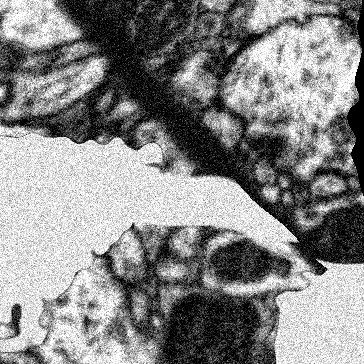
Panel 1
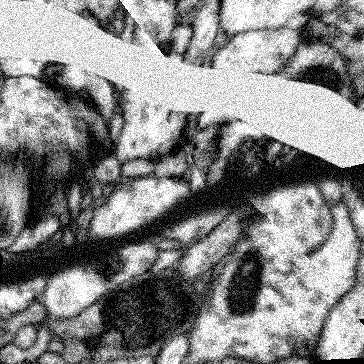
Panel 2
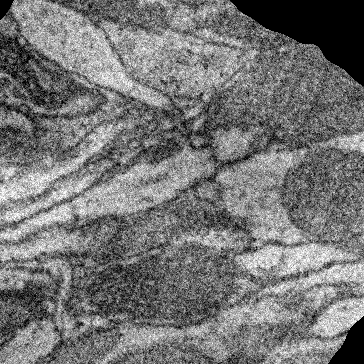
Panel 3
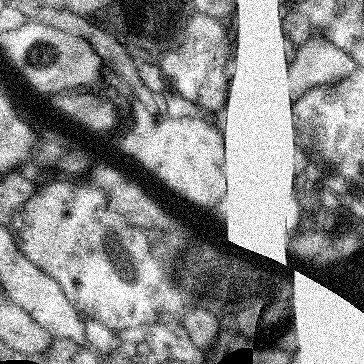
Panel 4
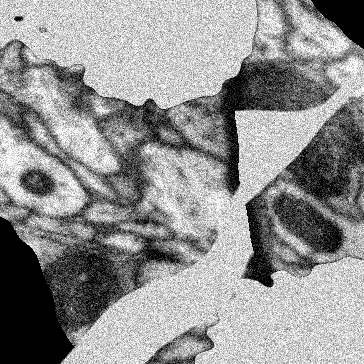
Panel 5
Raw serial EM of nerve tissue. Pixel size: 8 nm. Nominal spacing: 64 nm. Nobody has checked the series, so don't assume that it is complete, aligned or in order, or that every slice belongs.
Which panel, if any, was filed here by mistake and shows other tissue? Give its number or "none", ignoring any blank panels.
3

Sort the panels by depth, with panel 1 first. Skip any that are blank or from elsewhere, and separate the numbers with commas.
1, 5, 4, 2

